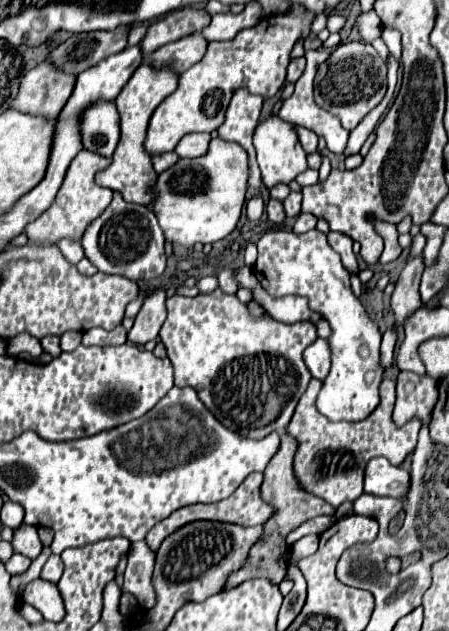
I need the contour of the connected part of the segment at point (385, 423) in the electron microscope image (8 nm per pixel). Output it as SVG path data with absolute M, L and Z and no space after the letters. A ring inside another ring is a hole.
M312 378L305 393L297 404L291 422L287 426L289 436L297 440L297 452L293 460L293 472L301 480L303 488L329 502L331 506L341 506L341 502L353 502L363 494L365 464L375 456L385 456L391 464L401 466L401 462L413 452L419 434L419 420L411 420L403 428L397 428L391 420L393 402L395 402L395 382L385 378L379 388L379 408L375 408L369 418L361 422L333 422L333 434L329 434L329 420L319 413L316 407L317 395L321 389L321 380Z

